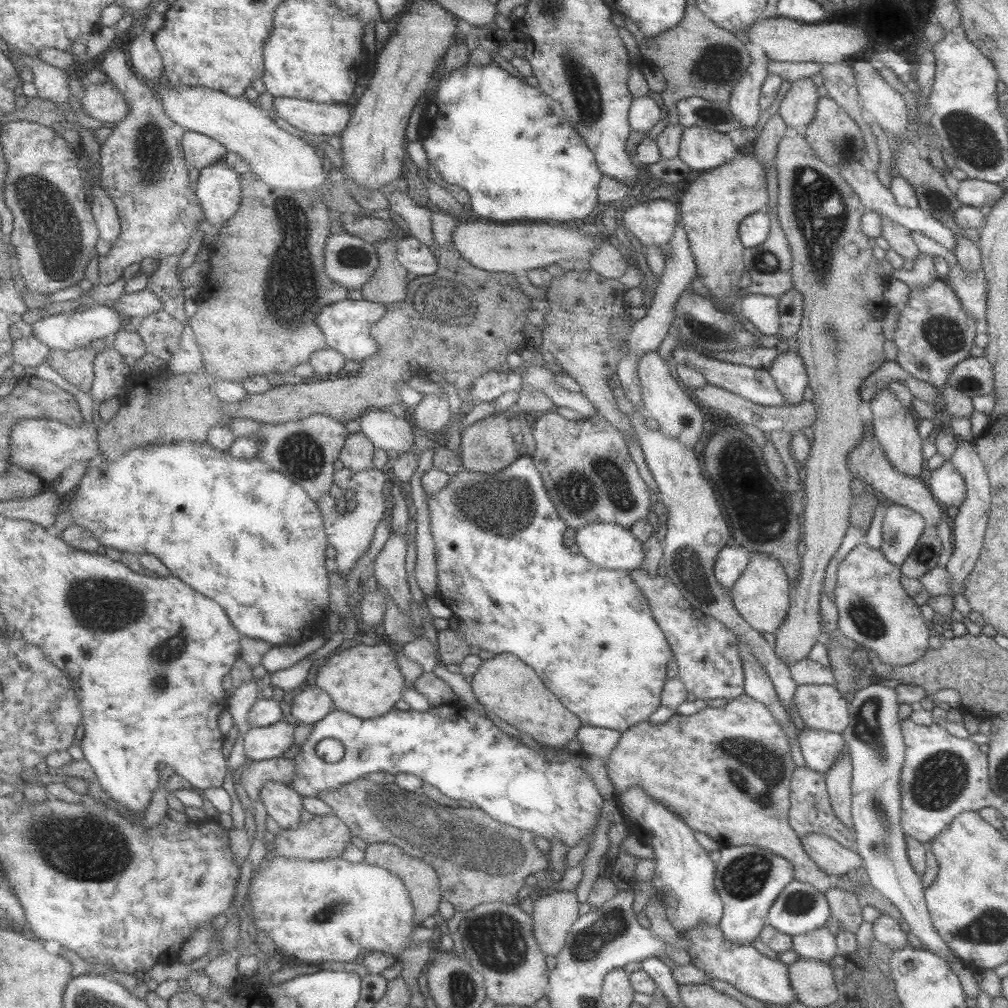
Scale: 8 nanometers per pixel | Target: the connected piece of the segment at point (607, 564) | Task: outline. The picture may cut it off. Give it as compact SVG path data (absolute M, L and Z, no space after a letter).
M589 524L578 530L576 543L594 564L612 570L635 570L645 558L644 542L621 524Z

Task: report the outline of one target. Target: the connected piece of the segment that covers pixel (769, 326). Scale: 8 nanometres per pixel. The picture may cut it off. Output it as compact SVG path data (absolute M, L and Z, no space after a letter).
M744 294L740 297L739 312L764 334L776 335L779 331L779 297Z

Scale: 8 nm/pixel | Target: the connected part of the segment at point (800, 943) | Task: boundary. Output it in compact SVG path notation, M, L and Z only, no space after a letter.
M824 925L793 936L792 949L802 959L816 959L828 964L834 956L840 954L836 945L836 935Z

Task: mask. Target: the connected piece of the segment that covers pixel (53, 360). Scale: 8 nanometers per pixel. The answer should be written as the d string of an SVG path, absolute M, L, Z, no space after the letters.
M90 346L73 351L54 349L47 362L72 385L92 394L97 356L96 350Z

